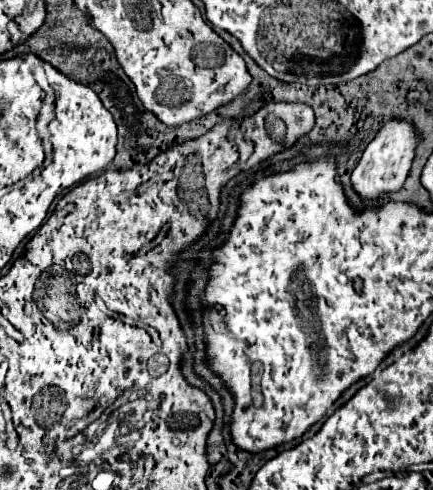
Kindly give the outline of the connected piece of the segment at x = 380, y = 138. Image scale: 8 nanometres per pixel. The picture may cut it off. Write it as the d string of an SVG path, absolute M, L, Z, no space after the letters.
M389 120L371 140L371 144L365 148L361 160L351 172L351 186L359 194L359 198L369 202L369 200L377 200L385 192L401 190L409 174L411 160L415 156L415 146L417 146L417 134L413 132L413 126L409 122Z

